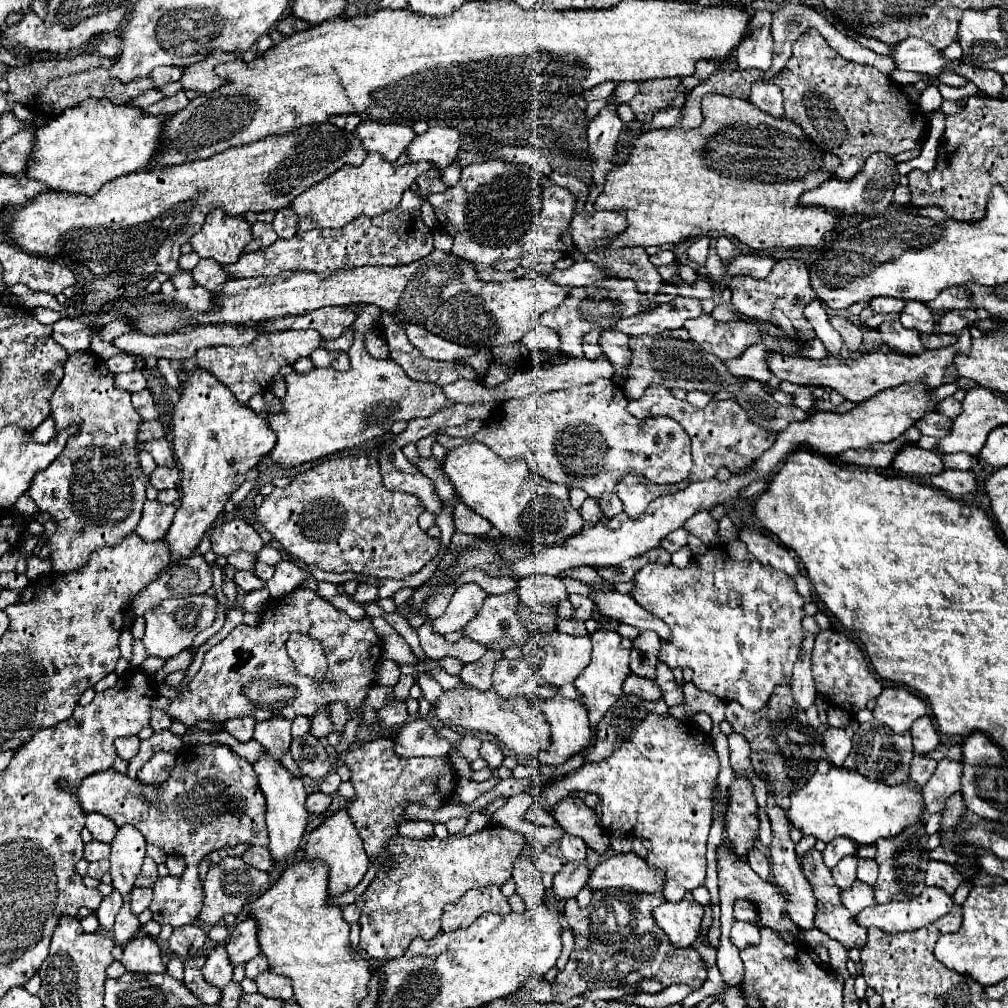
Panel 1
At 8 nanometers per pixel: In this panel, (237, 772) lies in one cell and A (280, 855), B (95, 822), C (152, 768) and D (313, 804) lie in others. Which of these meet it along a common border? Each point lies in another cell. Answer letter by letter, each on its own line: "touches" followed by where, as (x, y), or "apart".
A: touches (265, 803)
B: touches (104, 816)
C: touches (163, 782)
D: apart

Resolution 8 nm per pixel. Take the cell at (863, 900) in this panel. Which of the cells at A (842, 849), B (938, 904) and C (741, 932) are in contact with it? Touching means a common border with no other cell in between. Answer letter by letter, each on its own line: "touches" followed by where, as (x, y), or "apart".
A: apart
B: touches (865, 908)
C: apart

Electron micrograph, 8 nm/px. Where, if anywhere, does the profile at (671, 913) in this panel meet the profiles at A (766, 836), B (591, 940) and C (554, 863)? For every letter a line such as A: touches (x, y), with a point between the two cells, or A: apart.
A: apart
B: touches (664, 930)
C: apart

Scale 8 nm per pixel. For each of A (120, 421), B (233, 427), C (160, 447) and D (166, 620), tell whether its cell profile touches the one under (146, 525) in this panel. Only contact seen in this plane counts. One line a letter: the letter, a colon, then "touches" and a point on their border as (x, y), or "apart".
A: touches (140, 515)
B: touches (172, 522)
C: apart
D: apart

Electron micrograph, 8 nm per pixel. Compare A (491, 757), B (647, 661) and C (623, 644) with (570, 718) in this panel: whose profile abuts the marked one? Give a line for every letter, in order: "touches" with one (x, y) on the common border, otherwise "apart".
A: apart
B: apart
C: touches (588, 718)

